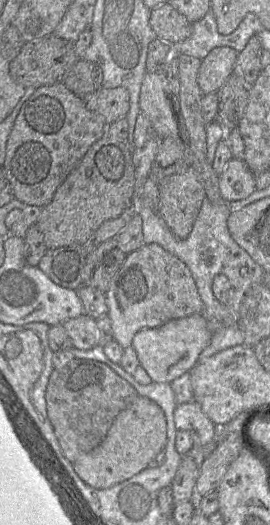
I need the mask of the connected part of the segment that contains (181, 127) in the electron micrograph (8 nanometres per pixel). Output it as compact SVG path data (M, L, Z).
M164 71L146 72L139 107L150 120L157 137L182 139L187 144L187 130L179 99L170 89Z

